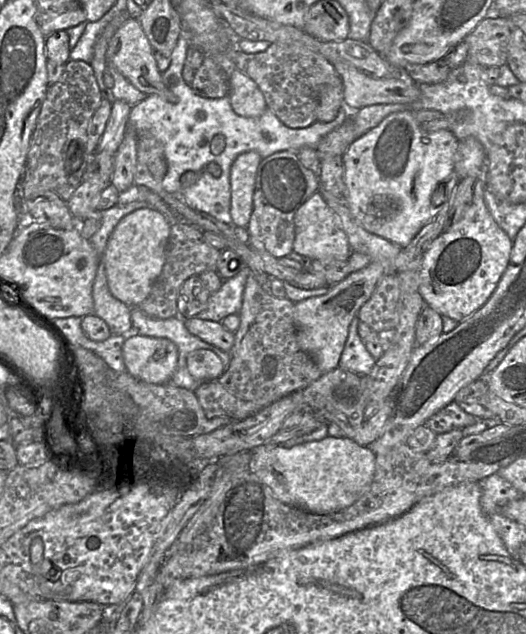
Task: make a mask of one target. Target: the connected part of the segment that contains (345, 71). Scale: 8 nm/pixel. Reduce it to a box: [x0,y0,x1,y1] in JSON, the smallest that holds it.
[332,62,420,111]

